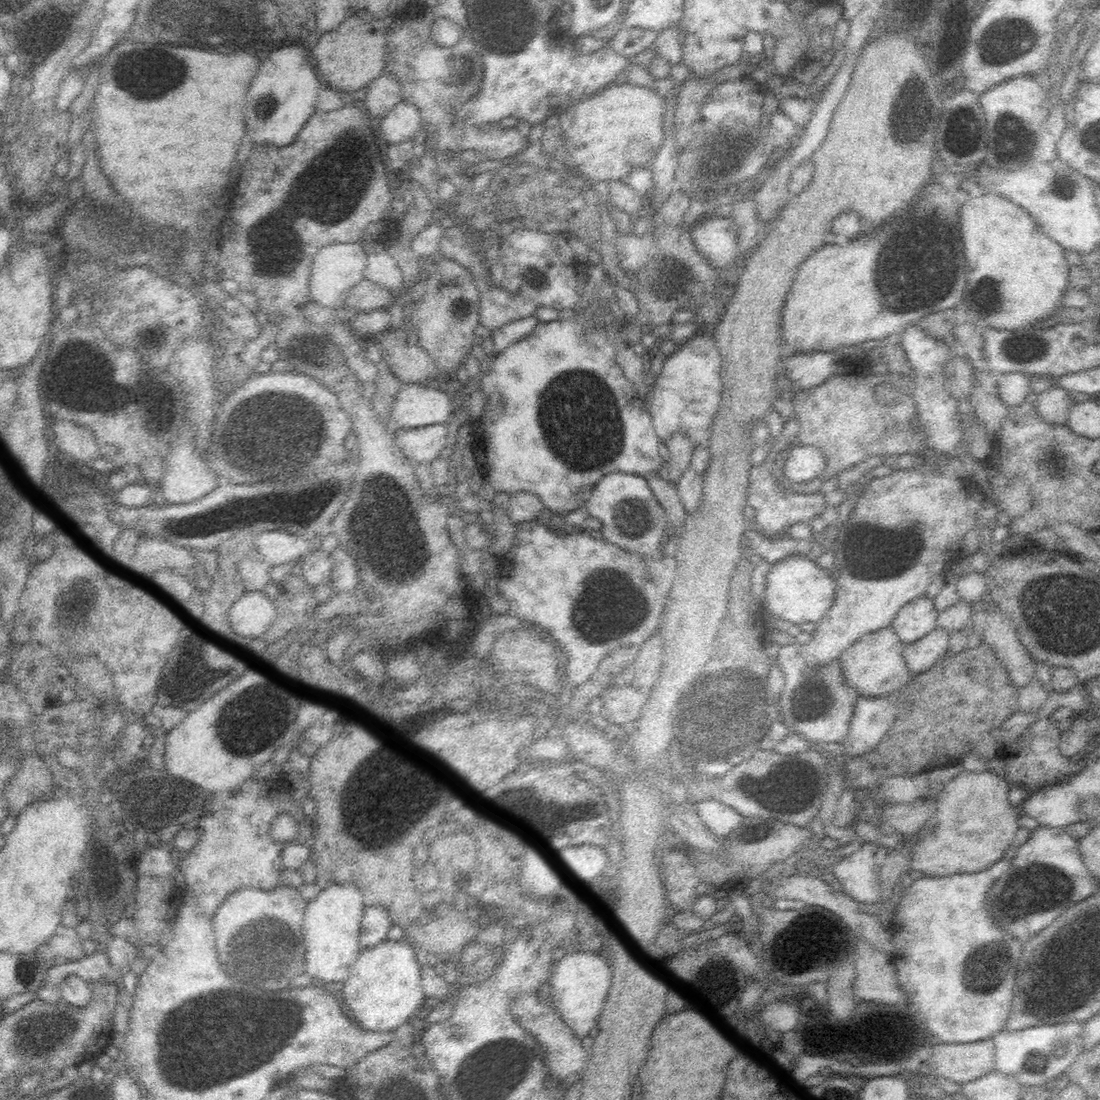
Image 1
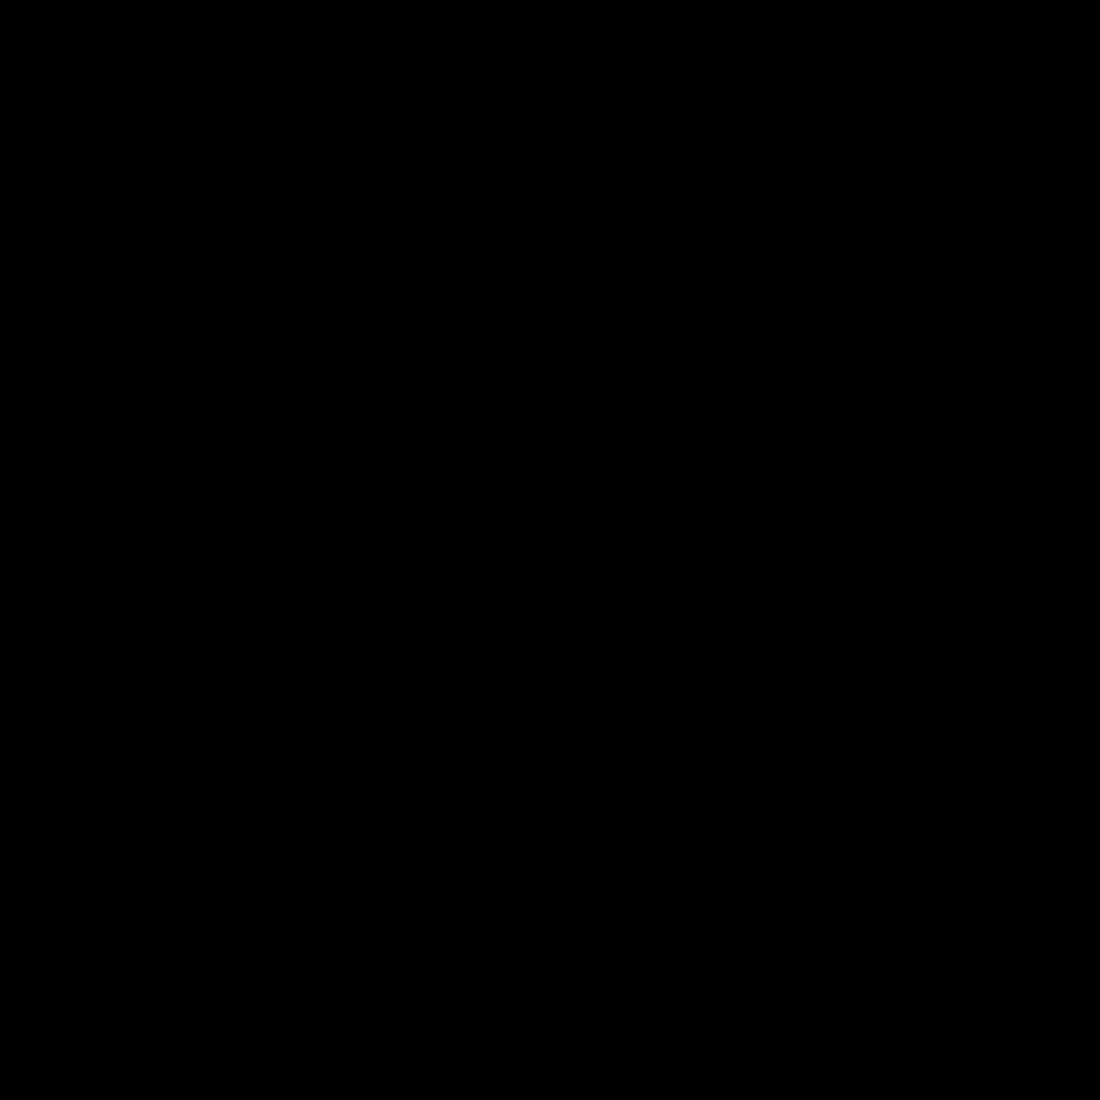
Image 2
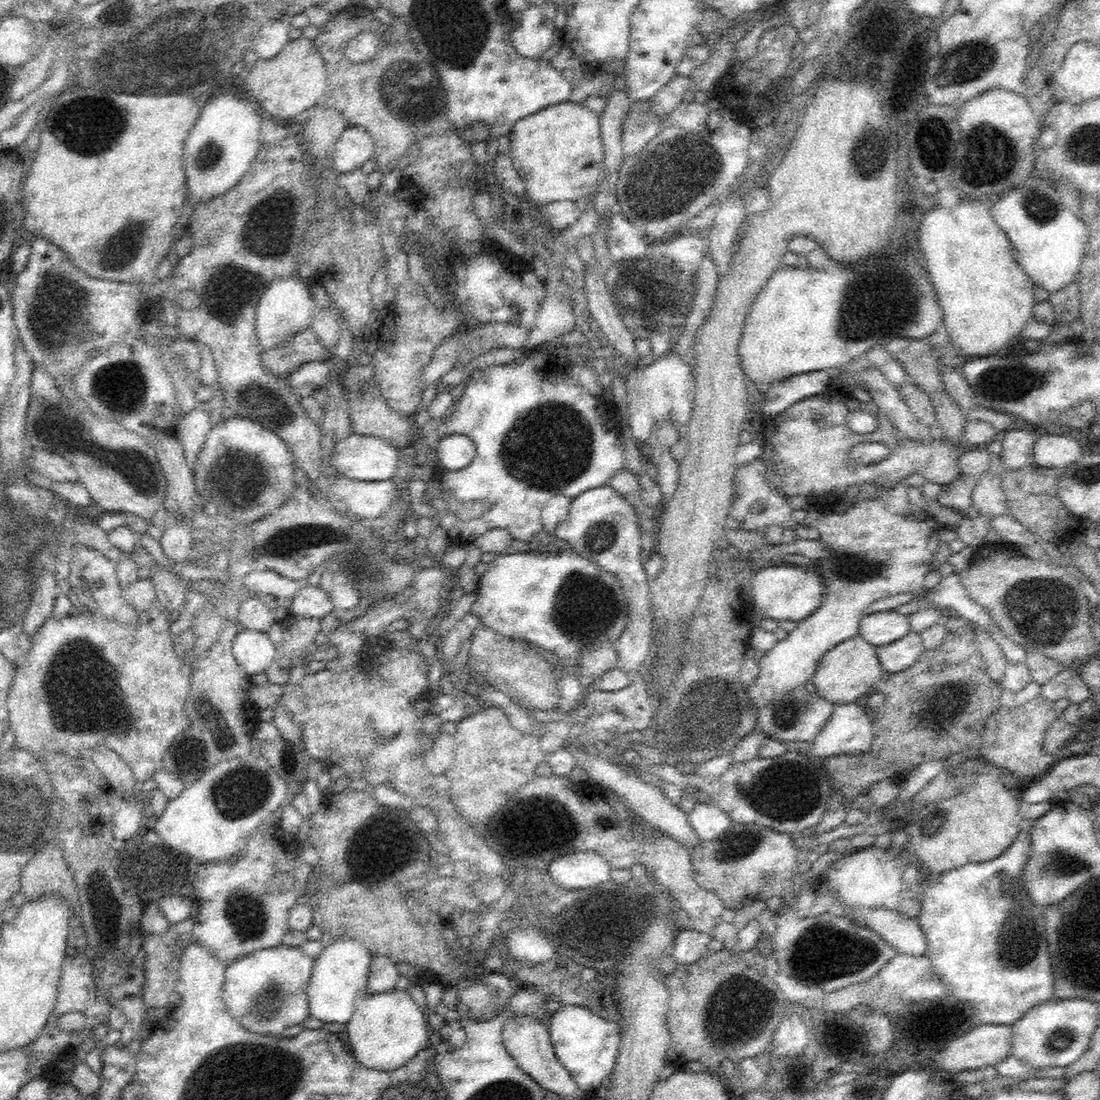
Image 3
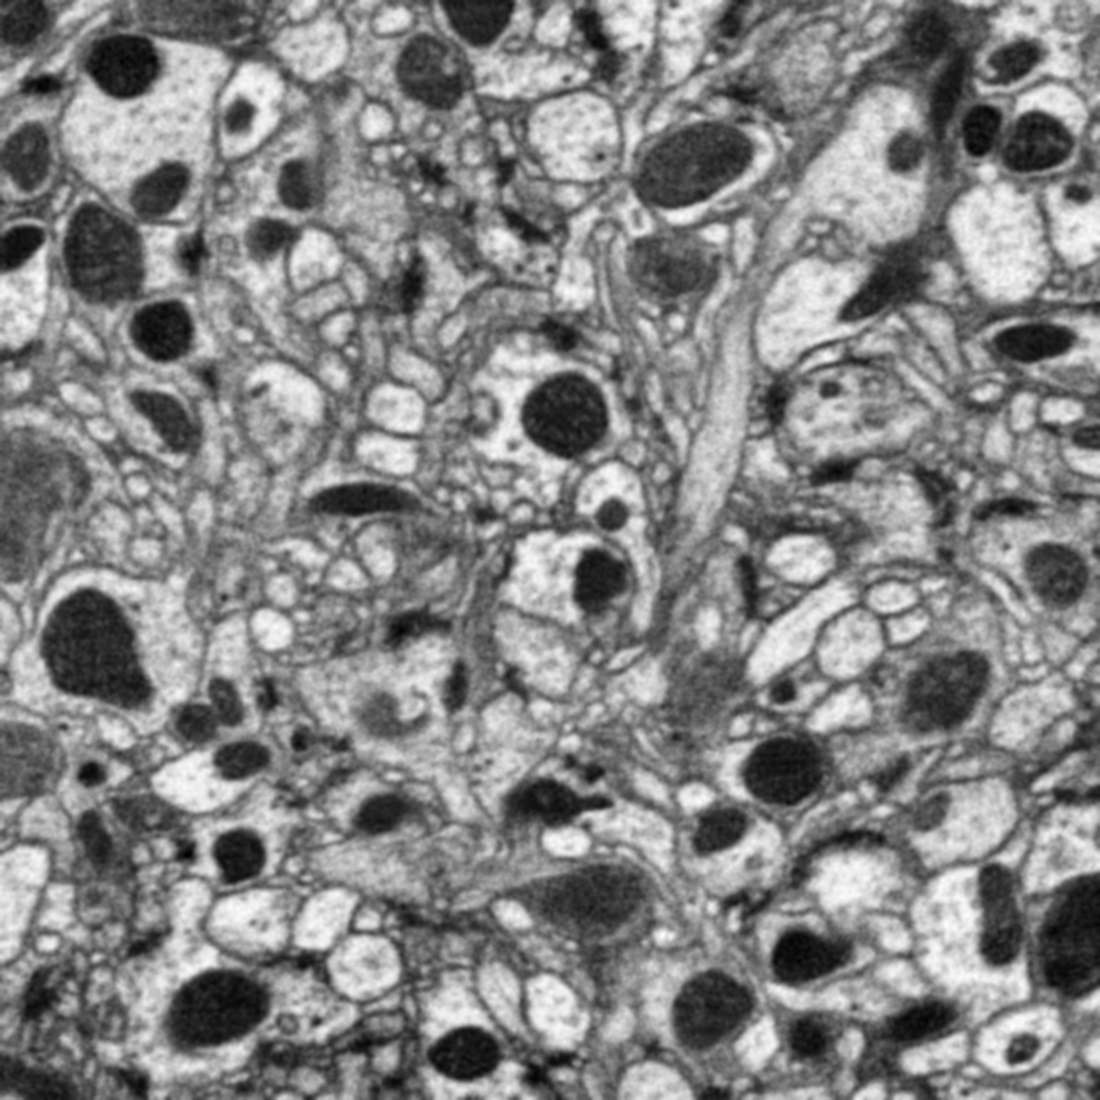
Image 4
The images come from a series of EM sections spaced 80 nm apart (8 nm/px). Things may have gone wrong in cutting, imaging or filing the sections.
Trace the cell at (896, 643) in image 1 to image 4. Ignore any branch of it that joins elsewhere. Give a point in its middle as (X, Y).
(848, 646)

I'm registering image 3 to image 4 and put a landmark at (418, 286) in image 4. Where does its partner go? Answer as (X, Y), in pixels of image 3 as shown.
(391, 334)

